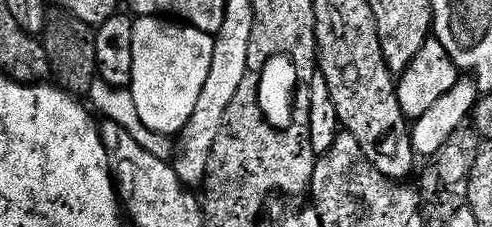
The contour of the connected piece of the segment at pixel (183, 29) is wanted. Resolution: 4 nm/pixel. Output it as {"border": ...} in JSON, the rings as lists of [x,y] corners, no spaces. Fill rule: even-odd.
{"border":[[[140,16],[132,26],[132,78],[129,91],[137,116],[149,130],[174,137],[189,122],[209,74],[212,33],[157,16]]]}

